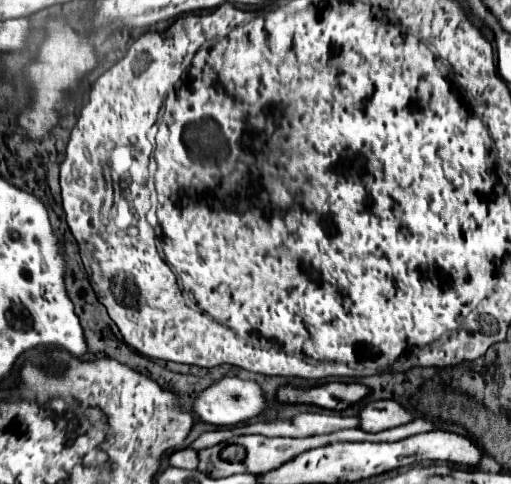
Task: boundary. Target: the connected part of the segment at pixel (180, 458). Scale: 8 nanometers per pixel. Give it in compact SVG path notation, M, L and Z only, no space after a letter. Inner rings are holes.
M194 448L178 450L168 458L168 462L176 468L196 468L198 466L198 450L194 450Z

